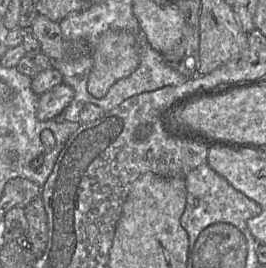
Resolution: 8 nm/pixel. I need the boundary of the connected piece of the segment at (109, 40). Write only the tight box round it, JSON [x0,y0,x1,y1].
[87,30,139,98]

